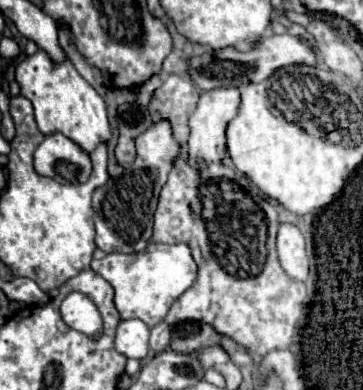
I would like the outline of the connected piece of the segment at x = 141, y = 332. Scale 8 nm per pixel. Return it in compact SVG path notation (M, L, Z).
M120 320L116 330L116 350L126 358L144 360L148 356L150 328L140 320Z

